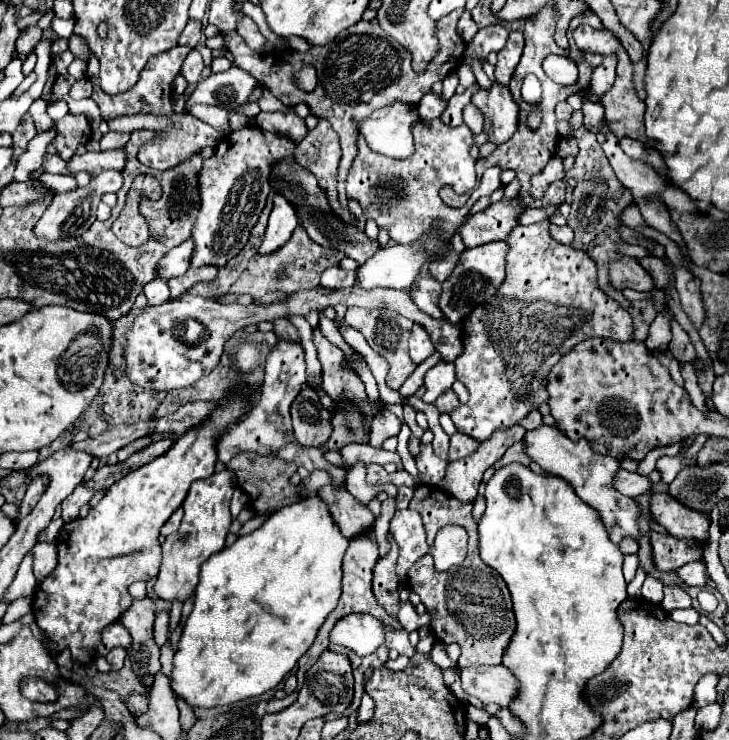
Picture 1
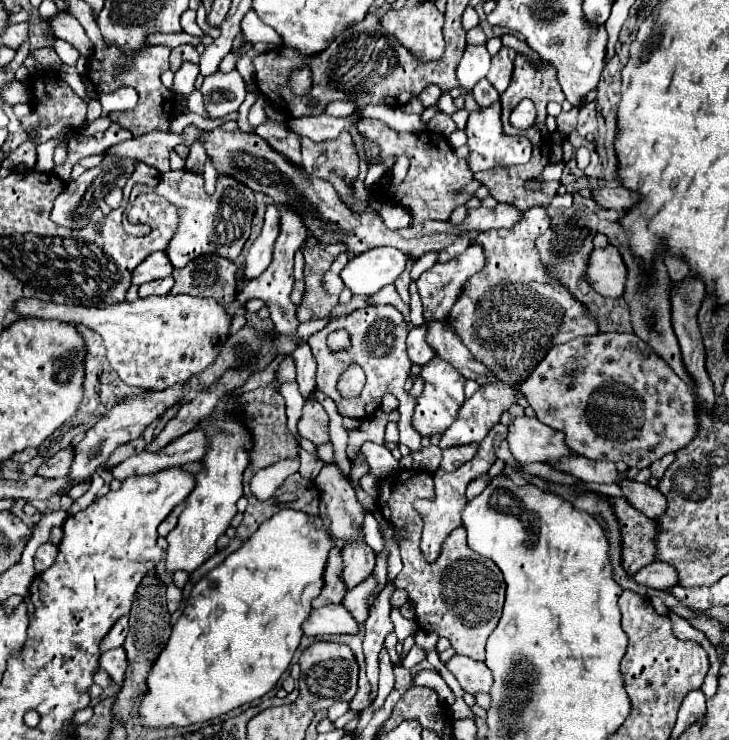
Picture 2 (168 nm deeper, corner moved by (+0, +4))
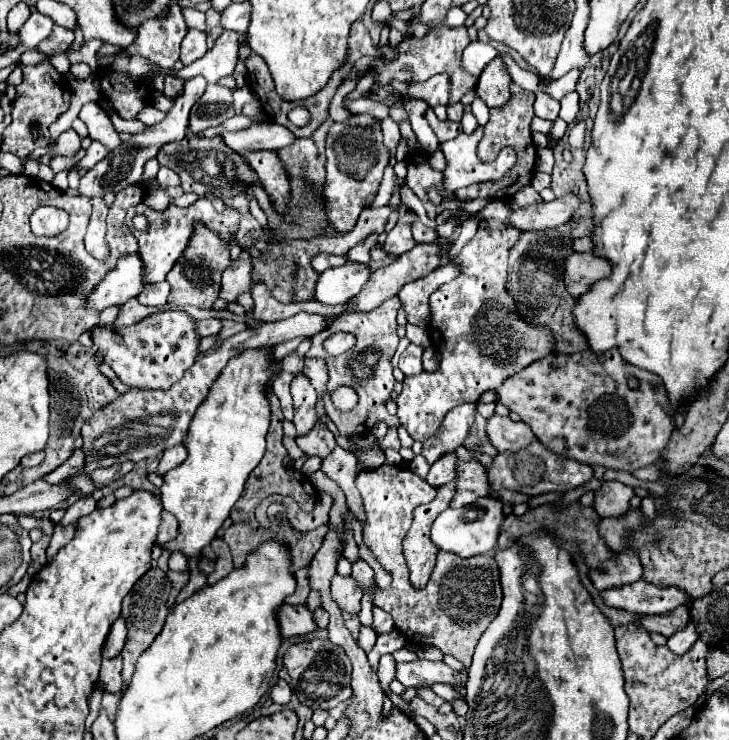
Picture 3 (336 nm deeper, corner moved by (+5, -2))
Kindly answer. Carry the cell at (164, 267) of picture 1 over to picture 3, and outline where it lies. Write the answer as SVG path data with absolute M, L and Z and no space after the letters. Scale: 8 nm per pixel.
M121 256L117 262L117 268L101 280L101 284L85 296L85 308L101 312L107 306L115 304L125 304L129 298L139 296L143 290L143 262L141 258L135 256Z

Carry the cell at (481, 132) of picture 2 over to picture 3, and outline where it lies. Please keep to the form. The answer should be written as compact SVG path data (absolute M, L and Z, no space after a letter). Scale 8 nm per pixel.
M477 128L473 134L459 134L457 138L443 142L439 148L447 160L443 170L447 192L455 192L457 188L471 186L477 182L499 180L505 172L509 172L515 164L515 152L511 148L503 148L497 160L485 164L477 158L477 144L483 136L483 128Z

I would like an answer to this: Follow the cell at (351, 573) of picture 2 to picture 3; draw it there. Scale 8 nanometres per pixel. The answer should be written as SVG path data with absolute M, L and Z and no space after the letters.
M335 574L333 580L331 580L331 596L343 612L359 614L359 610L361 610L361 590L357 588L357 584L351 576L343 578L343 576Z

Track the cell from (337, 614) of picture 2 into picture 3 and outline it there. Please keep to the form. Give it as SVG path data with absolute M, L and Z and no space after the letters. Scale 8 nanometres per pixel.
M281 604L281 608L277 608L277 624L283 638L303 636L317 628L317 624L313 622L313 614L305 606L291 604Z

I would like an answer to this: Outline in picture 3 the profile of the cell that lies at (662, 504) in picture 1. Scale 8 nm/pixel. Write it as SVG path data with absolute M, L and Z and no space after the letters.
M603 482L603 486L595 490L593 508L601 518L621 516L629 510L629 498L633 498L633 488L621 482Z

